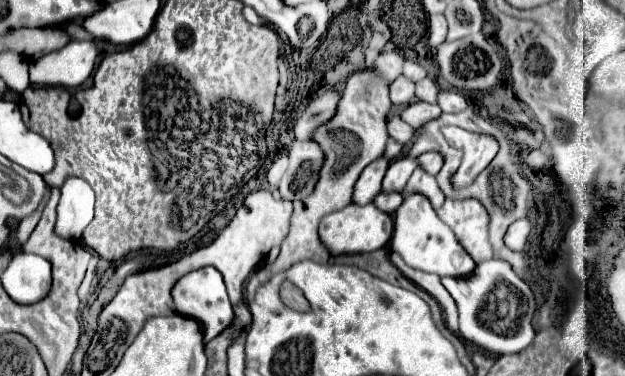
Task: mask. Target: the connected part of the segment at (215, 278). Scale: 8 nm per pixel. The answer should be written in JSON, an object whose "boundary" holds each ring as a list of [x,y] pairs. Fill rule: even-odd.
{"boundary":[[[210,266],[182,276],[172,288],[172,300],[174,300],[174,306],[176,306],[178,314],[194,318],[196,322],[202,324],[204,342],[210,342],[212,338],[216,338],[234,318],[234,312],[232,312],[230,300],[228,300],[228,292],[226,292],[222,274],[216,268],[210,268]]]}

